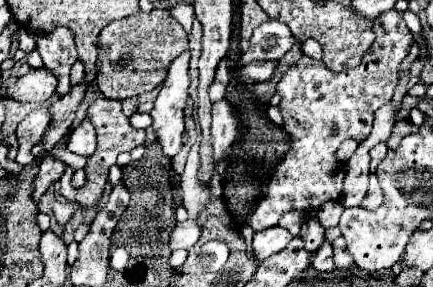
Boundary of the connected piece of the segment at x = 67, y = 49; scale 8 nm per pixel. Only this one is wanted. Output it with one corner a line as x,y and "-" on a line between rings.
56,28
44,36
38,36
38,48
42,56
44,66
56,76
58,80
58,94
64,96
72,84
70,84
70,68
78,58
76,44
74,44
74,34
68,32
66,28

